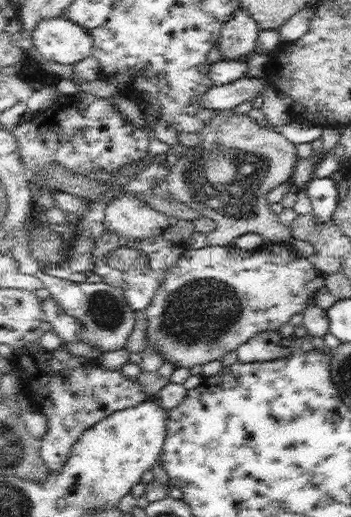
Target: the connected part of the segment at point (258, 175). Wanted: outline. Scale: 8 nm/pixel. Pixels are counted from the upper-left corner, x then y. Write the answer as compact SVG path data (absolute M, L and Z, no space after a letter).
M221 110L217 116L205 127L201 133L203 142L198 147L189 148L186 155L180 156L177 164L172 167L167 189L178 201L187 203L197 209L206 218L211 218L217 228L208 235L210 246L230 246L234 241L246 233L258 233L264 237L266 245L274 242L289 243L294 239L292 227L280 221L279 213L272 209L266 197L272 189L276 189L284 182L290 182L294 169L298 165L298 147L286 135L271 130L269 126L260 124L249 114L238 114L231 110Z

